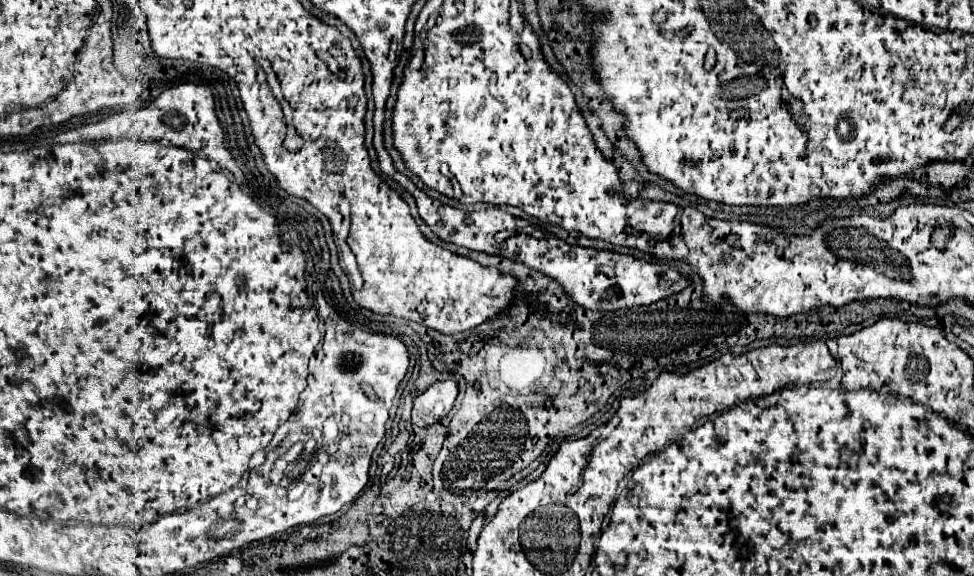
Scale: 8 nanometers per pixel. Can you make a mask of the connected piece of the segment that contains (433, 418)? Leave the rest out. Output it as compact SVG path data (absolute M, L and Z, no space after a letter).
M440 381L428 387L422 395L414 399L412 409L412 423L416 427L428 427L438 423L448 411L452 409L454 401L458 397L458 385L456 381Z

